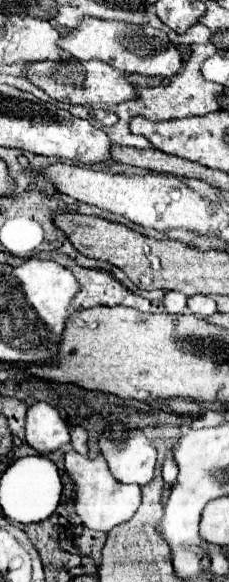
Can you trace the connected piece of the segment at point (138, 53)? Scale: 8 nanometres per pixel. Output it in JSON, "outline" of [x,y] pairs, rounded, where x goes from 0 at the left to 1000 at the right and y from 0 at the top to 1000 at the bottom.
{"outline":[[[371,29],[336,50],[319,50],[301,60],[275,64],[258,77],[345,105],[432,101],[546,125],[755,132],[799,112],[773,81],[738,70],[738,64],[712,53],[668,46],[546,43],[528,36],[450,36],[450,33]]]}

